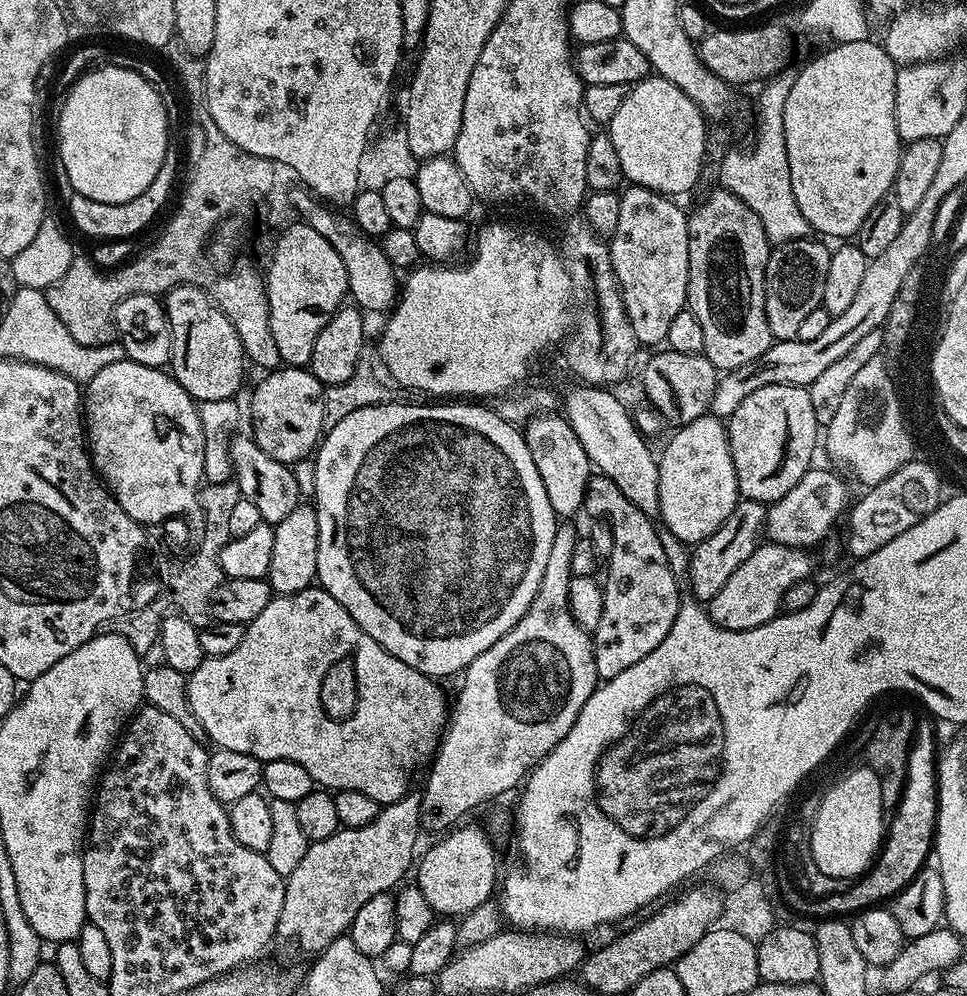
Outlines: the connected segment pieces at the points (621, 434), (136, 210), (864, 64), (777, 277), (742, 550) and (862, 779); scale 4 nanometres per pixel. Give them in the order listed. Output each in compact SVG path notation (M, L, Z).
M576 386L562 396L562 412L568 425L578 434L578 442L582 442L582 450L590 458L593 469L601 476L609 476L642 510L642 514L653 518L660 515L660 495L658 482L660 481L660 466L657 453L648 449L649 441L636 428L633 413L615 396L615 391L604 386Z
M168 155L162 162L162 170L154 174L154 182L138 194L138 198L130 198L130 202L118 202L107 204L106 202L94 202L94 198L86 198L82 194L72 192L68 200L68 216L72 224L84 236L93 236L93 241L105 240L132 240L136 235L159 214L176 184L176 160L175 155Z
M872 38L858 42L846 42L845 44L833 43L828 47L832 48L826 49L821 56L814 57L804 69L799 69L796 72L794 86L790 86L790 94L786 97L786 106L784 107L786 158L790 162L790 186L794 186L794 198L798 202L798 210L802 210L809 229L813 233L821 232L821 234L816 233L821 237L844 236L840 238L852 238L862 226L862 222L866 222L866 214L870 214L870 210L874 210L874 206L878 206L878 202L883 196L891 193L892 183L896 180L896 171L900 165L902 141L894 126L894 90L896 89L898 65L890 58L883 43Z
M816 238L791 240L775 245L766 262L764 279L764 301L766 302L766 322L770 322L773 341L795 340L802 321L815 308L822 305L822 289L826 286L826 270L830 270L832 257L829 245Z
M737 500L736 509L730 514L730 518L726 518L724 525L710 534L710 538L695 545L691 553L686 573L686 579L692 583L691 595L701 602L712 600L714 594L718 594L718 590L726 586L730 574L734 574L734 570L738 570L738 566L742 566L742 562L746 562L750 554L754 554L765 535L767 523L768 508L765 505L759 504L757 500Z
M861 766L861 768L856 768L853 772L848 772L824 797L820 800L820 809L816 812L816 820L811 821L812 825L812 861L818 866L818 870L822 870L822 874L829 881L832 880L844 880L840 882L848 882L853 878L858 876L863 876L865 872L868 871L872 866L873 860L876 859L880 845L884 843L884 838L886 835L886 816L884 820L884 815L886 815L886 809L884 803L882 802L882 786L878 786L878 774L874 774L874 770L867 766Z

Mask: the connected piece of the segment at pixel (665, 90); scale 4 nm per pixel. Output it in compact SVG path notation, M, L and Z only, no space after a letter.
M649 74L645 80L631 85L626 102L606 125L608 136L618 150L622 174L629 185L637 184L680 198L700 180L700 167L706 159L706 117L697 104L674 82Z

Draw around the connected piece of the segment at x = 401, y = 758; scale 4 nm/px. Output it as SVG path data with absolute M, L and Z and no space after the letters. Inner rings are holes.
M319 586L310 587L301 592L290 594L289 596L273 595L270 606L266 606L266 610L262 610L262 614L258 614L258 618L254 618L254 622L250 622L245 627L244 633L242 634L242 642L238 642L238 647L233 652L230 654L222 654L221 656L207 657L200 663L196 670L187 673L186 679L188 682L188 705L190 706L190 710L194 714L194 718L198 718L205 737L207 737L209 741L212 739L214 742L213 745L215 745L216 748L238 750L238 754L250 754L262 762L266 760L277 760L278 758L286 758L290 762L298 762L298 766L304 767L309 772L313 785L319 786L324 790L335 790L336 792L341 792L342 790L358 790L358 794L366 794L368 797L374 798L374 802L378 802L381 806L398 802L400 798L410 791L414 784L412 783L412 775L415 774L416 767L418 767L424 759L427 761L429 757L436 752L450 719L450 700L449 697L448 700L444 697L443 690L436 685L439 683L437 683L433 677L423 676L418 670L406 666L406 662L394 658L394 654L390 654L382 645L378 642L374 642L374 638L370 638L370 634L366 634L366 630L362 630L362 626L358 626L358 622L354 622L354 618L350 618L350 614L347 610L340 605L326 589Z

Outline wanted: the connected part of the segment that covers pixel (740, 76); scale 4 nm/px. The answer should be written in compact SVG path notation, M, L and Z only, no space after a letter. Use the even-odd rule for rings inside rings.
M768 24L765 28L740 26L737 32L709 31L708 37L699 41L700 61L720 80L730 86L748 84L751 80L767 81L778 72L785 71L788 59L792 56L792 40L784 28Z

